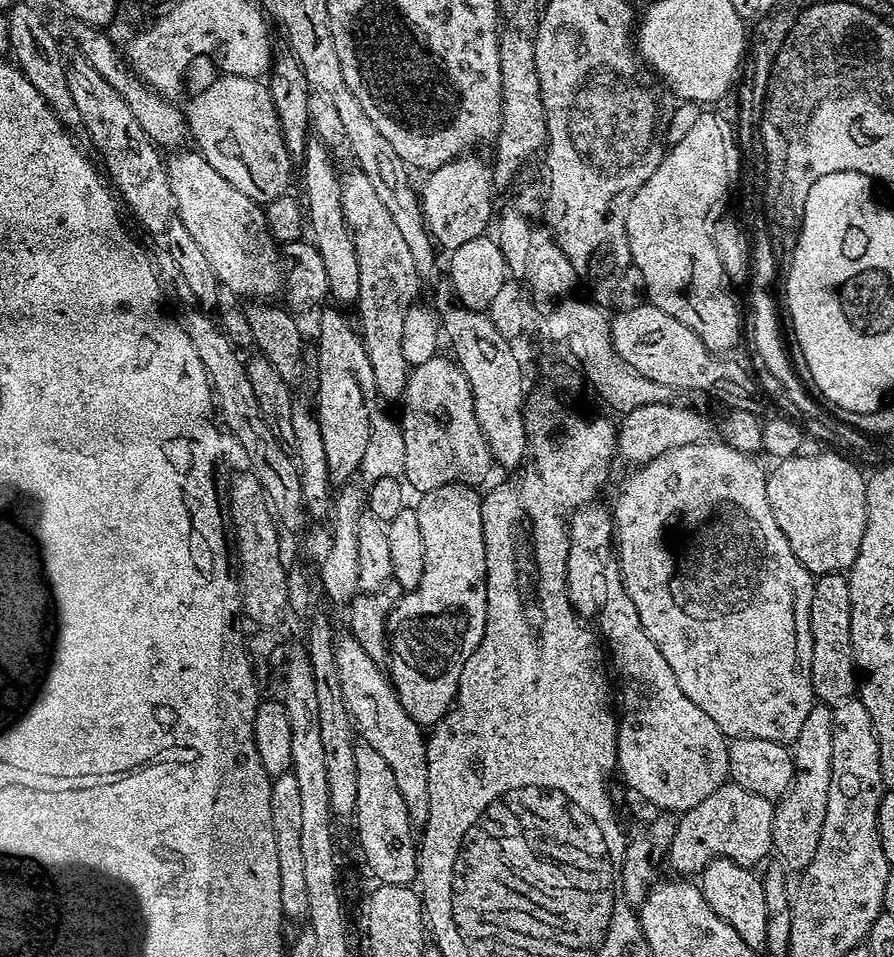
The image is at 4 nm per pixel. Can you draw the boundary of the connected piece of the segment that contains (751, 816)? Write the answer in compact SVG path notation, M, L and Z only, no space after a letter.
M726 782L710 798L698 802L689 812L676 820L676 833L666 849L673 873L699 874L705 865L717 856L734 861L735 864L756 866L767 852L773 851L772 823L774 822L773 801L762 798L742 786Z

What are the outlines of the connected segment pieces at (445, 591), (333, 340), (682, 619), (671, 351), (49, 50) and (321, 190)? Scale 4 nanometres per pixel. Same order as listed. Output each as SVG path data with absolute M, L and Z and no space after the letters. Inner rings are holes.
M447 484L446 486L438 486L438 490L430 490L423 493L417 499L420 501L415 501L414 507L416 517L418 518L418 530L422 530L422 550L424 551L422 578L416 588L405 591L403 593L404 597L397 604L395 601L388 609L386 672L390 677L392 687L396 690L396 696L400 699L402 706L406 710L406 714L410 714L410 718L414 718L417 724L421 726L437 724L439 720L443 720L449 715L456 698L458 682L462 674L462 666L466 666L466 658L470 658L470 654L474 654L478 642L482 642L482 634L486 626L486 582L484 581L486 578L486 556L484 539L482 538L482 506L480 505L482 496L481 493L478 494L476 492L479 491L467 484Z
M324 312L320 316L320 341L316 344L316 406L314 415L320 426L322 446L325 447L325 460L328 478L333 485L345 483L348 476L357 473L365 453L367 438L370 437L370 418L374 411L372 400L377 399L374 370L370 366L368 351L357 329L348 325L348 320L340 312Z
M726 442L708 443L672 448L650 463L637 467L633 471L636 473L625 482L614 507L614 540L618 545L620 575L624 578L624 585L638 610L638 618L646 634L650 634L654 646L662 650L662 658L670 662L670 670L674 670L674 678L678 678L682 694L686 694L686 698L690 698L690 702L694 702L694 706L701 708L705 714L710 714L710 718L714 718L716 725L724 731L725 737L766 738L788 746L798 738L798 730L802 730L802 722L806 722L806 714L814 703L810 678L810 606L814 576L806 570L806 566L802 566L802 562L798 562L794 550L790 550L790 542L786 542L786 534L782 534L782 526L778 526L778 518L774 518L774 510L770 510L765 469L760 469L749 453L739 452Z
M641 302L633 308L620 310L620 313L616 317L614 315L611 317L610 329L612 332L612 349L616 352L617 357L623 363L627 364L628 367L635 370L635 372L645 376L650 382L662 382L662 386L670 386L674 390L680 390L680 388L697 388L700 392L713 392L714 395L721 396L728 403L729 409L732 410L736 410L739 404L748 404L748 396L752 396L752 391L758 388L757 381L751 380L748 377L747 370L738 361L728 360L732 358L725 358L723 355L714 354L688 326L682 326L682 322L678 322L678 318L670 318L670 314L666 314L666 310L658 310L658 306L654 306L651 302Z
M13 3L7 9L8 17L8 45L14 63L19 68L20 73L42 94L44 101L50 106L52 113L60 119L65 131L71 137L76 147L81 152L88 154L93 151L90 134L86 134L86 126L82 126L82 118L78 118L78 109L74 106L74 98L70 95L70 89L66 86L66 63L65 57L60 57L60 48L56 45L56 40L52 37L50 29L44 26L43 20L28 4Z
M309 139L304 145L304 198L306 205L306 226L312 230L311 243L315 244L318 254L322 254L322 262L326 262L326 278L329 279L328 290L331 299L340 304L355 305L360 299L358 286L358 258L354 250L352 233L344 218L340 202L340 181L332 164L328 161L328 152L316 141ZM308 203L308 208L307 204Z

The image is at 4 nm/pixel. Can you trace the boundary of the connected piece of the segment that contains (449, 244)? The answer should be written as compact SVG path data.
M461 154L446 162L441 168L427 173L428 181L419 193L420 206L423 209L424 222L431 238L439 247L451 250L485 235L489 231L488 219L492 216L492 178L489 169L476 154Z

